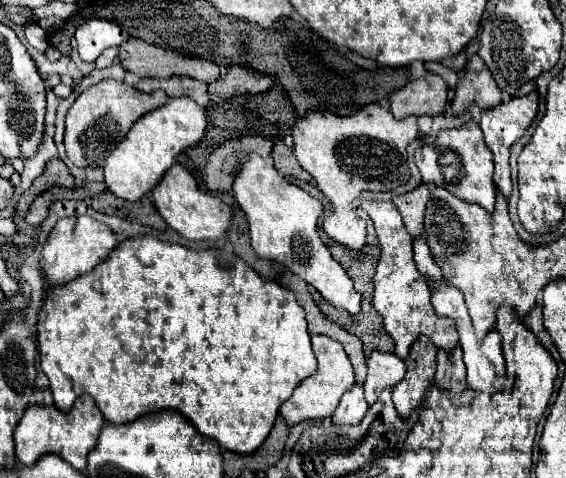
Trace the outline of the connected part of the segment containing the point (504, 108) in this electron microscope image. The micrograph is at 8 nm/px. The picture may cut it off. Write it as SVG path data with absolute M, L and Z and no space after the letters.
M533 91L525 97L515 97L507 103L501 103L489 111L483 111L481 115L481 131L485 135L485 143L487 147L493 151L495 157L495 185L497 189L505 195L505 199L511 197L511 171L509 171L509 147L523 137L523 133L527 131L527 127L533 123L535 115L537 115L537 107L539 107L539 95Z

